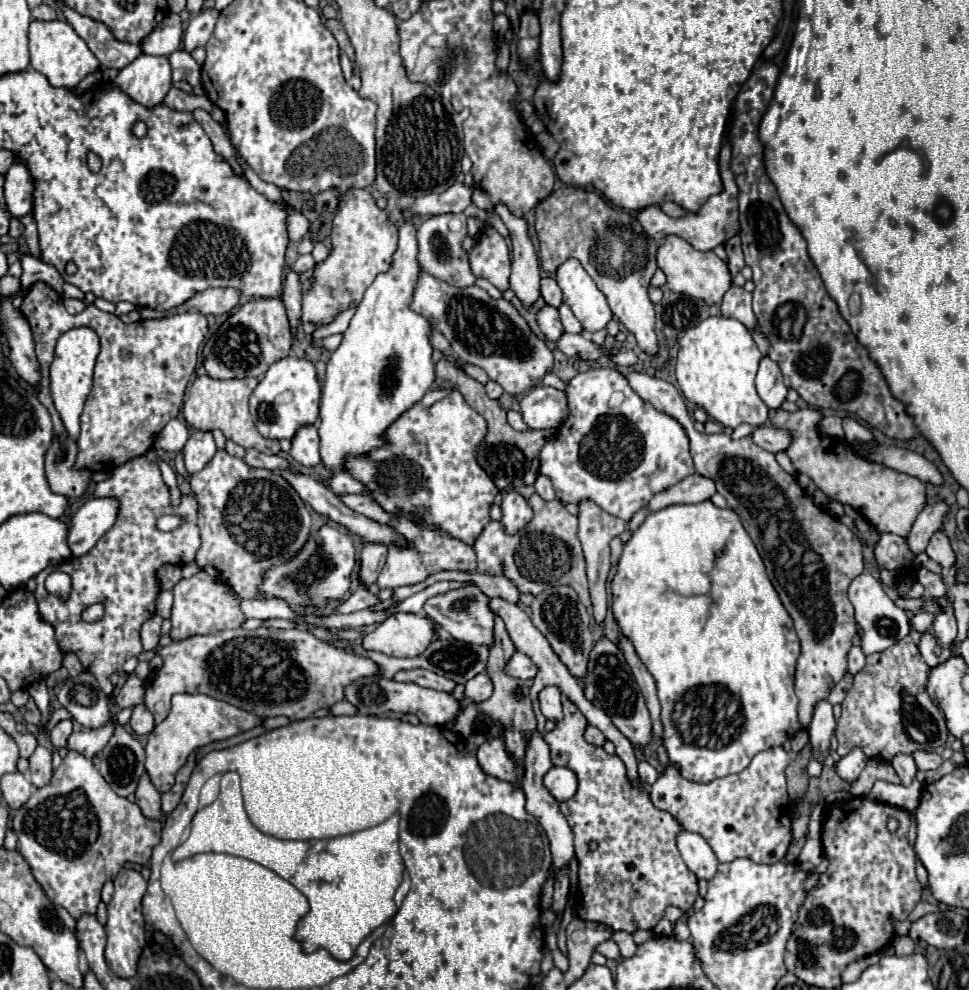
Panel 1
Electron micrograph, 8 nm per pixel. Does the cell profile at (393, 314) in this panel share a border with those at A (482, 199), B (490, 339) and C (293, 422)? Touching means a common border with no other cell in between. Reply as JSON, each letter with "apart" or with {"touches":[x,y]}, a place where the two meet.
{"A":"apart","B":{"touches":[411,301]},"C":{"touches":[319,406]}}

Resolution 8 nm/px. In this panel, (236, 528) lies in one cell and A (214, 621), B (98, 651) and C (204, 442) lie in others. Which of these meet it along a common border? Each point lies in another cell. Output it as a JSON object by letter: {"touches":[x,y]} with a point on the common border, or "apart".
{"A":{"touches":[218,580]},"B":{"touches":[197,525]},"C":{"touches":[204,466]}}

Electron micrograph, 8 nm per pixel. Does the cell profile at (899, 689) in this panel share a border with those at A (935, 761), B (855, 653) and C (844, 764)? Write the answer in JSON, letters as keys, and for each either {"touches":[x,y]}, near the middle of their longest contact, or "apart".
{"A":{"touches":[925,750]},"B":{"touches":[862,668]},"C":{"touches":[853,749]}}

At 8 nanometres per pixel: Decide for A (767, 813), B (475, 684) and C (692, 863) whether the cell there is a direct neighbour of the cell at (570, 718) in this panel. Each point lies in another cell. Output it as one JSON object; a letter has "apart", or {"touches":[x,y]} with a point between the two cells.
{"A":{"touches":[664,810]},"B":"apart","C":{"touches":[682,858]}}

